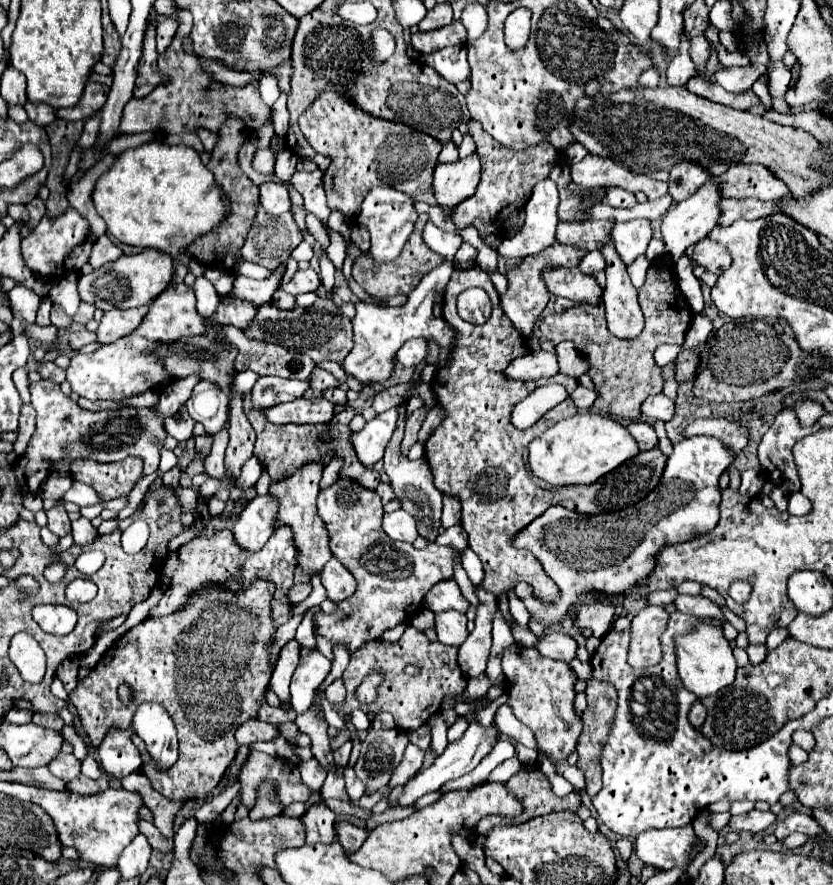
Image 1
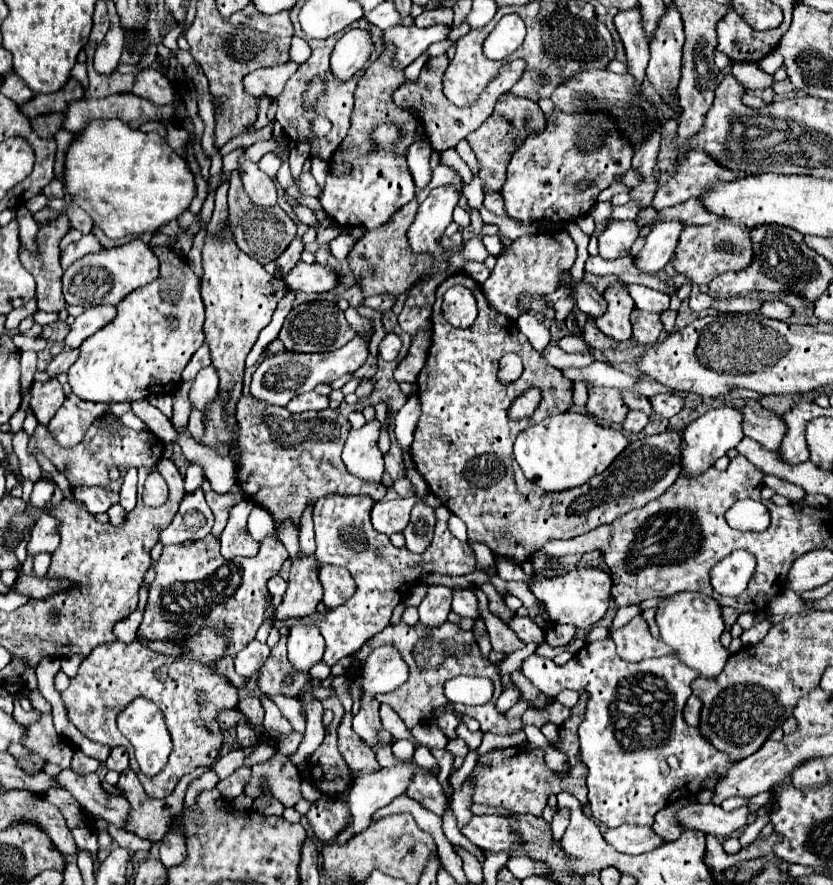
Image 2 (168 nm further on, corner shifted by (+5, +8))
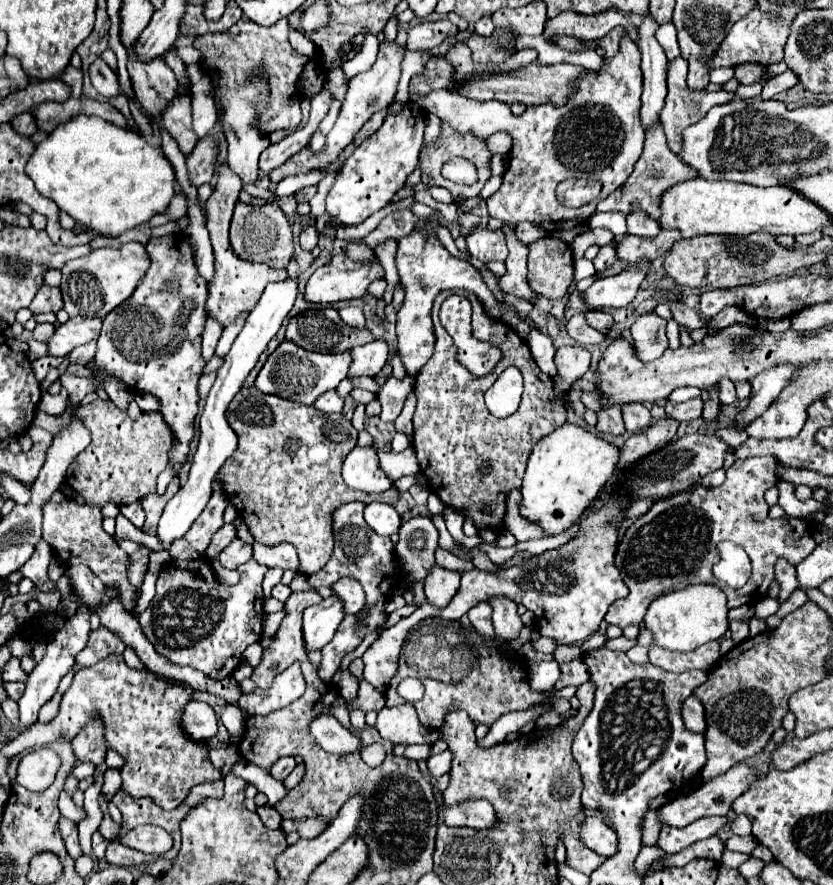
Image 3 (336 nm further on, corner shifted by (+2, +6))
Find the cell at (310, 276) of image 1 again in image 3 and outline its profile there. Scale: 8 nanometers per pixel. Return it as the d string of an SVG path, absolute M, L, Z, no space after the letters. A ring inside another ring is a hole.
M338 253L326 265L322 265L320 269L312 273L312 277L306 283L304 295L306 295L306 301L322 303L322 305L330 305L336 301L346 301L346 299L360 299L368 293L370 283L376 279L384 279L384 267L380 265L378 259L370 263L360 263L350 259L346 253Z

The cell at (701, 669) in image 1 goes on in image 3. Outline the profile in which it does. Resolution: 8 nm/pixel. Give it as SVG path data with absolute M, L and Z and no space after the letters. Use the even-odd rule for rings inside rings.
M706 583L706 585L688 585L686 589L666 593L652 601L644 615L644 627L652 631L654 645L660 645L668 651L680 651L688 653L698 649L700 645L720 639L728 629L728 607L726 607L726 595L718 585Z

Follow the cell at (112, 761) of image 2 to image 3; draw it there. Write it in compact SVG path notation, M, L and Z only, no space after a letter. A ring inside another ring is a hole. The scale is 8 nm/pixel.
M106 769L104 773L104 785L102 785L102 793L106 795L106 801L110 801L116 791L120 789L122 785L122 777L120 777L120 771L118 769Z

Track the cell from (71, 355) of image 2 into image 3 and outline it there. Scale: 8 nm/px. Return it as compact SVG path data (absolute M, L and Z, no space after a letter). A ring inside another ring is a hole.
M92 339L92 341L88 341L88 343L84 343L84 345L74 348L68 355L69 363L86 365L86 363L94 357L96 347L97 339Z

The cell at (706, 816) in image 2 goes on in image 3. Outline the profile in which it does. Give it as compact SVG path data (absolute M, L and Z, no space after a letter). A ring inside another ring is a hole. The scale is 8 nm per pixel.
M704 817L700 821L694 821L686 827L682 827L682 829L672 829L672 827L664 825L660 829L656 847L660 847L664 853L678 853L684 847L688 847L700 839L716 835L716 831L722 829L726 821L728 821L726 817Z

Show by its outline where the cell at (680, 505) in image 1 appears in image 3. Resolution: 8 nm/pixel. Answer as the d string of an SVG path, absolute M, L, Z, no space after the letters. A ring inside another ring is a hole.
M776 365L772 369L766 369L764 373L756 375L752 379L752 391L756 391L756 395L750 395L748 409L738 415L736 427L744 429L744 425L748 421L752 421L760 413L764 413L768 409L768 405L774 401L774 397L778 397L780 391L790 383L794 373L796 373L796 367L792 367L792 365Z

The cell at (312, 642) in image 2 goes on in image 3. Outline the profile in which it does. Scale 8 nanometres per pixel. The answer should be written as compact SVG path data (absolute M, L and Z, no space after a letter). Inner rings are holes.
M336 595L308 607L304 611L306 651L322 649L334 637L342 619L344 619L344 603Z

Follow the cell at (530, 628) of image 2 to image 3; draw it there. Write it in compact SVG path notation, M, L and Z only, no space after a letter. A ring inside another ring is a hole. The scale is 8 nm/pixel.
M492 597L492 599L488 599L488 603L492 605L496 635L504 641L518 637L518 633L524 625L520 621L520 615L516 613L516 605L508 597Z

